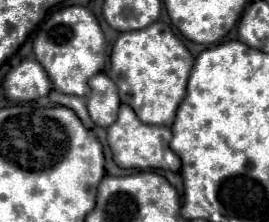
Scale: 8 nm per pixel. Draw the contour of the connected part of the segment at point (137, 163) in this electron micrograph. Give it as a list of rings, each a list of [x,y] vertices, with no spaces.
[[[120,105],[120,113],[114,125],[108,127],[108,145],[114,155],[114,163],[122,169],[168,169],[180,171],[180,157],[170,149],[170,127],[146,125],[128,105]]]

